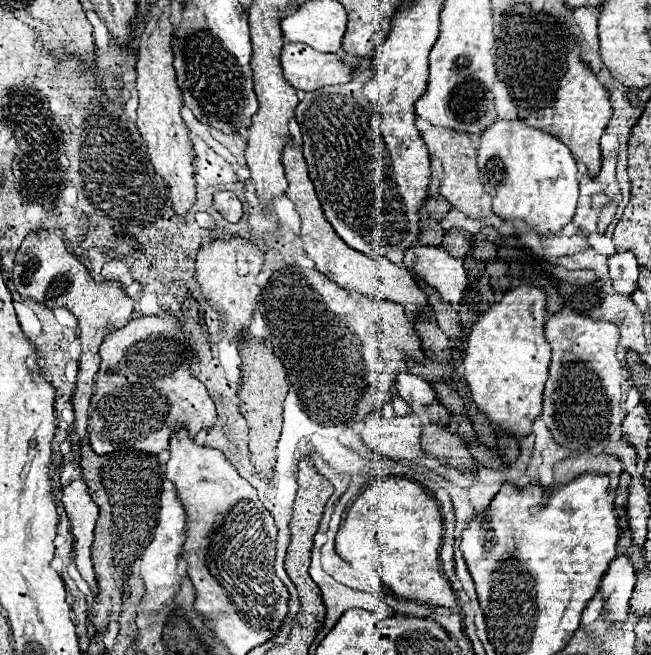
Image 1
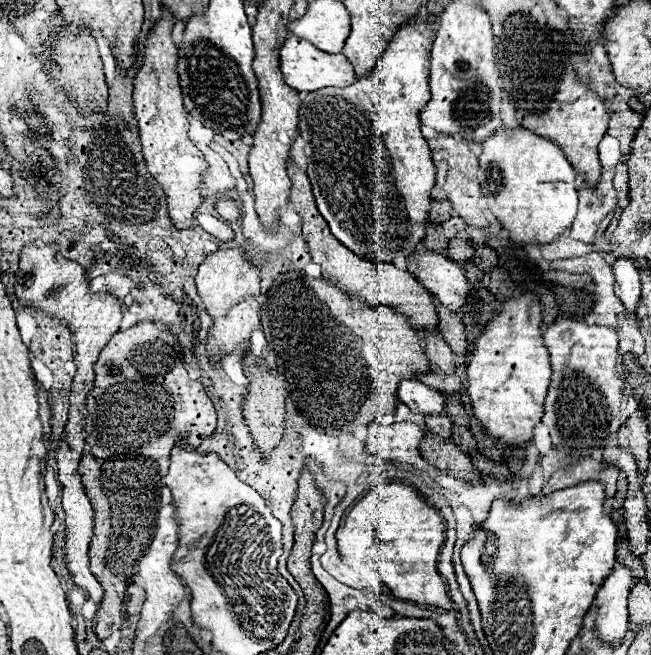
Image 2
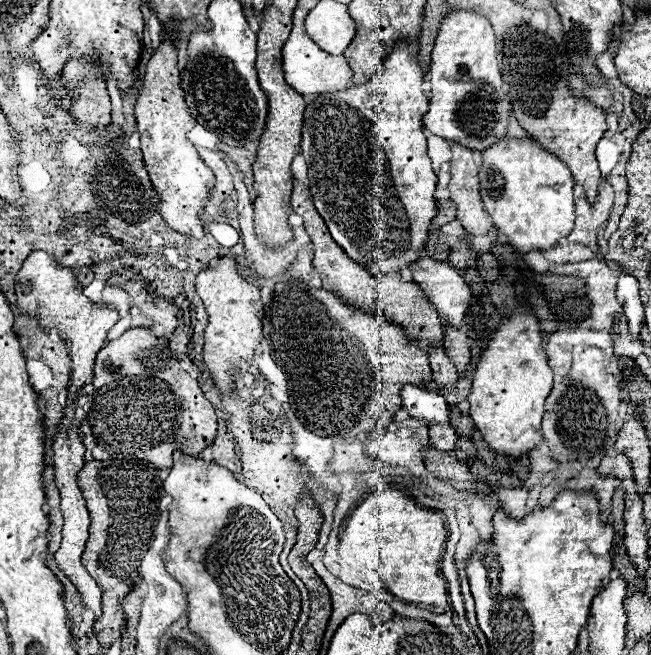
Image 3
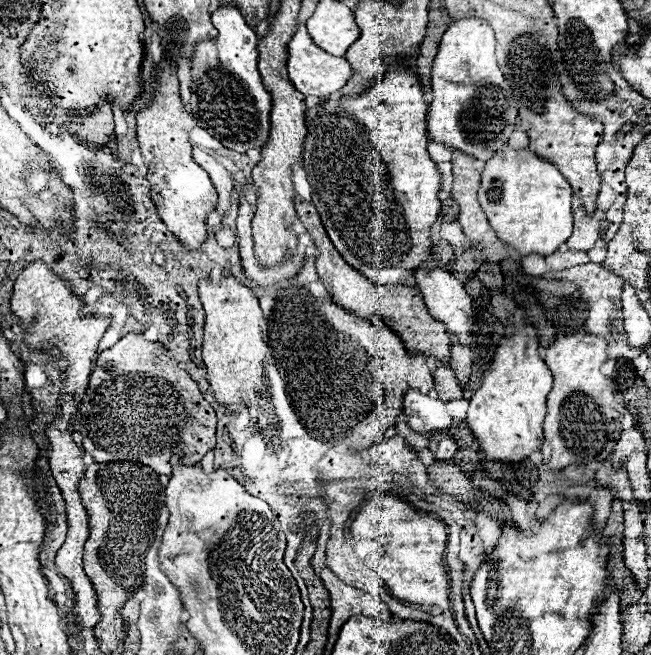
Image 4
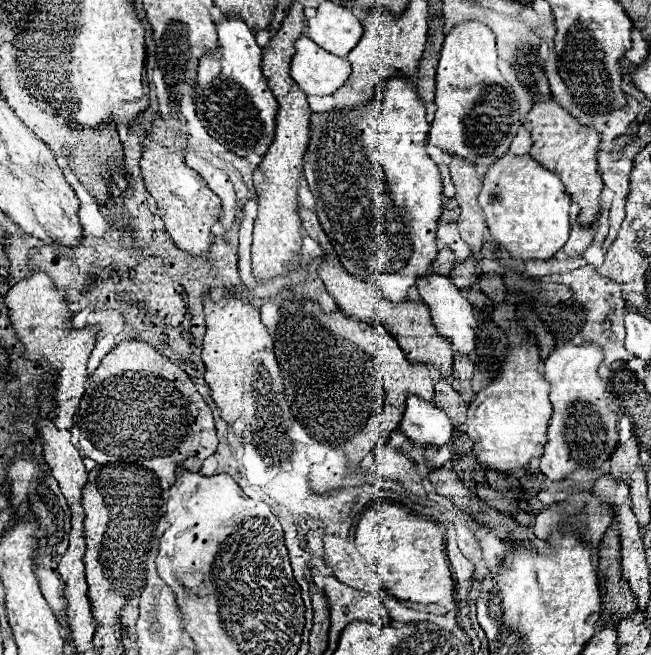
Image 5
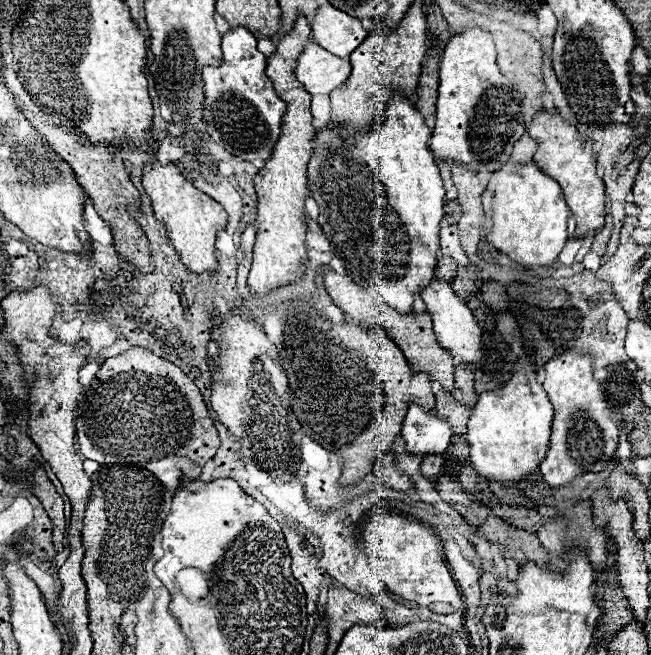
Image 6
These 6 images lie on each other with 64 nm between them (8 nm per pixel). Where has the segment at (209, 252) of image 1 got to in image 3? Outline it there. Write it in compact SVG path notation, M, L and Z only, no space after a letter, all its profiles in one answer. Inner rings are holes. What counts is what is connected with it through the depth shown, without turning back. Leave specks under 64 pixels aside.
M224 256L218 258L216 266L208 266L198 274L196 292L200 294L210 316L210 322L204 332L204 362L210 370L213 382L216 386L226 382L226 386L218 386L222 394L228 394L238 388L238 384L234 382L236 374L242 376L247 384L254 384L255 380L249 375L249 369L254 366L256 340L262 338L264 318L258 286L246 276L242 276L242 272L238 270L238 260L234 256Z

